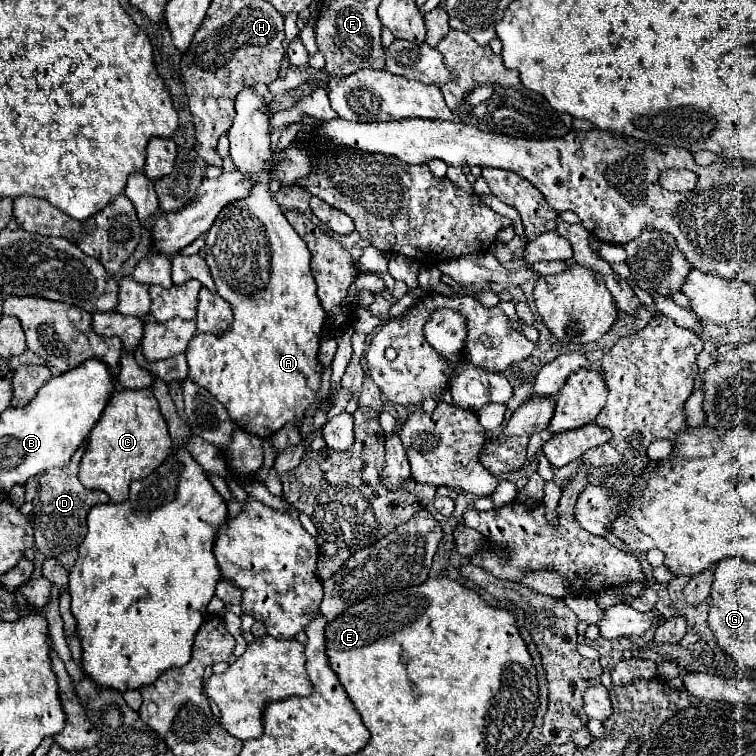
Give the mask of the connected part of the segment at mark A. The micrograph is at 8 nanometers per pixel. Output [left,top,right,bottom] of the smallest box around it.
[186,87,326,439]

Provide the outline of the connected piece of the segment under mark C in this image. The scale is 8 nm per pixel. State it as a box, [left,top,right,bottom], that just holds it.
[80,389,172,503]

